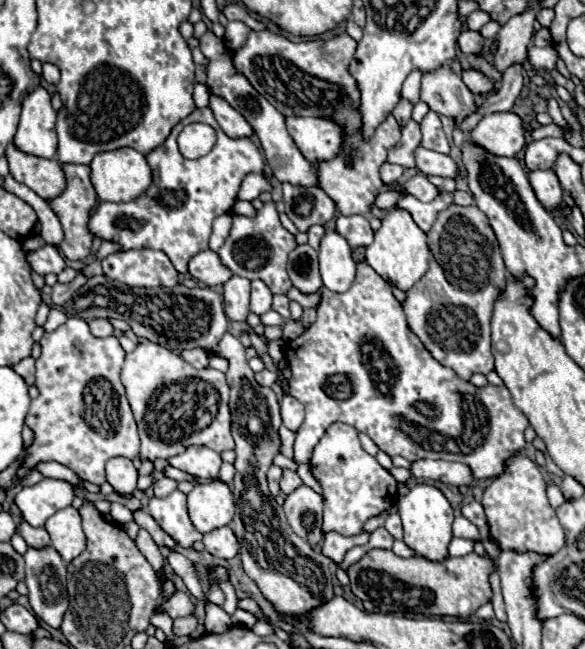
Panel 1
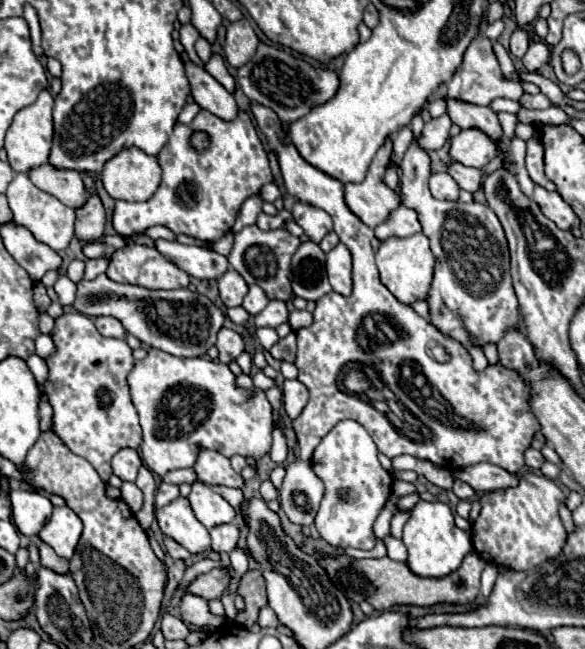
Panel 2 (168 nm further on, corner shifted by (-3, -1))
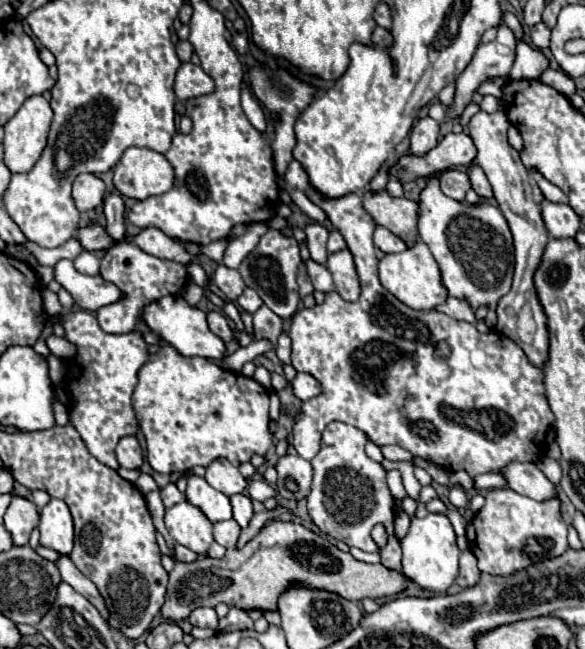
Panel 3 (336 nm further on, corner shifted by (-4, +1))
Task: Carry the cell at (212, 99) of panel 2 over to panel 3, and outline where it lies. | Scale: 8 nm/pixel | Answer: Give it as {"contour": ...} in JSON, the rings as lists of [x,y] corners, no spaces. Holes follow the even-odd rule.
{"contour":[[[192,62],[180,66],[174,82],[174,92],[180,100],[206,96],[212,94],[212,90],[214,90],[214,80],[200,66],[194,66]]]}

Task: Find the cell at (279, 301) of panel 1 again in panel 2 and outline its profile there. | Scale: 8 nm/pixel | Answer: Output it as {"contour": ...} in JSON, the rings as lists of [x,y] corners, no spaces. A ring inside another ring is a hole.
{"contour":[[[271,300],[267,308],[255,316],[255,326],[257,328],[277,328],[279,324],[287,322],[287,304],[281,300]]]}

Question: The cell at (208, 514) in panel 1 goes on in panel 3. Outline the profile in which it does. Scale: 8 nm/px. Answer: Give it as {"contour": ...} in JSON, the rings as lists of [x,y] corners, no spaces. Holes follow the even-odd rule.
{"contour":[[[190,476],[188,478],[186,498],[194,506],[198,506],[210,522],[220,522],[220,520],[230,520],[232,518],[232,506],[230,506],[228,496],[222,494],[220,490],[212,488],[200,476]]]}

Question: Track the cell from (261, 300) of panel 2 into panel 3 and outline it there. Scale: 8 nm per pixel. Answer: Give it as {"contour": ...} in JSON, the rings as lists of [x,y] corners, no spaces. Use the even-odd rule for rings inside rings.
{"contour":[[[246,288],[246,290],[242,292],[242,296],[238,298],[238,304],[240,304],[240,308],[244,308],[246,312],[254,314],[254,312],[264,304],[264,302],[262,302],[262,298],[256,294],[256,290]]]}

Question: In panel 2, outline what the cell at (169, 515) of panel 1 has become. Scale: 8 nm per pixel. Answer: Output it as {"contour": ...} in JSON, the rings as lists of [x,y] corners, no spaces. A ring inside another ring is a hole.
{"contour":[[[177,498],[171,504],[157,508],[155,514],[163,534],[185,546],[191,554],[199,554],[211,548],[209,532],[195,518],[187,498]]]}

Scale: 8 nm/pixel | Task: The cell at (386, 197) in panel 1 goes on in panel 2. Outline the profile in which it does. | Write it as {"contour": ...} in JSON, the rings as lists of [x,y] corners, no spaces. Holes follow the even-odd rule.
{"contour":[[[421,114],[413,118],[409,128],[413,130],[413,140],[401,162],[401,198],[407,208],[417,212],[423,234],[429,238],[431,252],[435,256],[435,276],[427,298],[431,316],[435,316],[441,306],[457,306],[463,318],[461,328],[467,330],[467,338],[461,340],[465,348],[469,348],[471,344],[483,346],[487,342],[497,342],[519,320],[517,296],[509,274],[509,248],[505,242],[503,226],[495,212],[485,204],[443,202],[431,196],[427,186],[427,180],[431,176],[431,158],[427,150],[423,150],[417,142],[423,130]]]}

